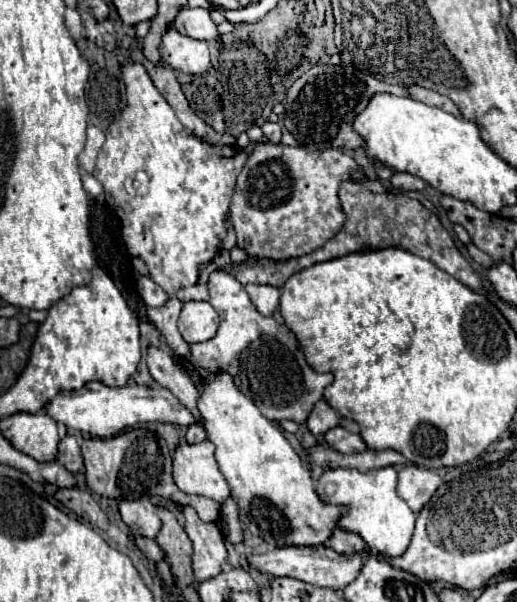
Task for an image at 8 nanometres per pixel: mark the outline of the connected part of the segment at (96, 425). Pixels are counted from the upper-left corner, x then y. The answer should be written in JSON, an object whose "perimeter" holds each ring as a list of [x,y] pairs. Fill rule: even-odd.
{"perimeter":[[[89,382],[79,390],[59,392],[53,400],[49,400],[49,404],[45,404],[45,412],[67,428],[89,432],[99,438],[111,438],[135,422],[169,422],[177,426],[191,426],[195,422],[195,416],[169,390],[135,384],[109,388],[101,382]]]}

